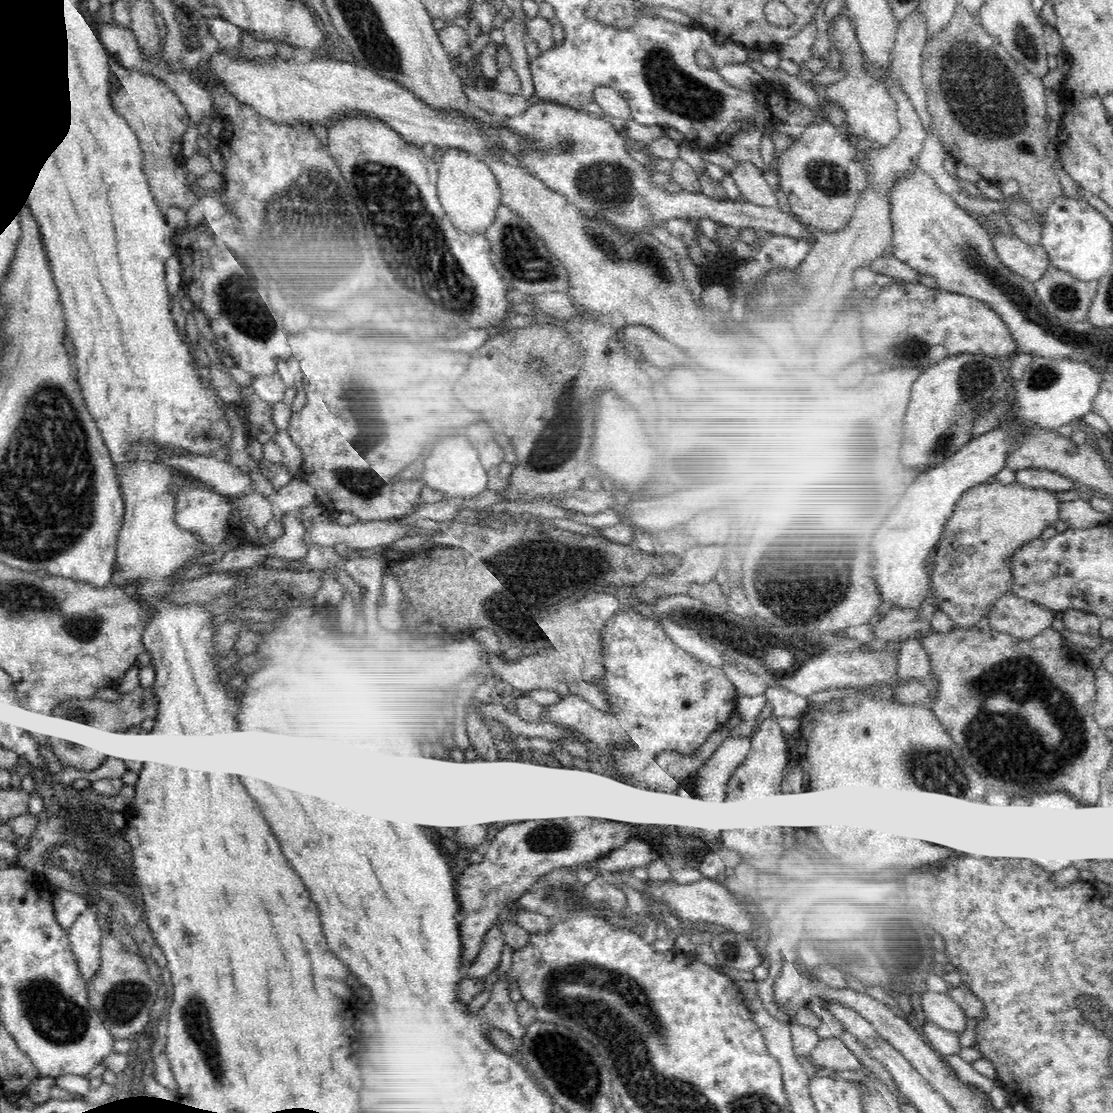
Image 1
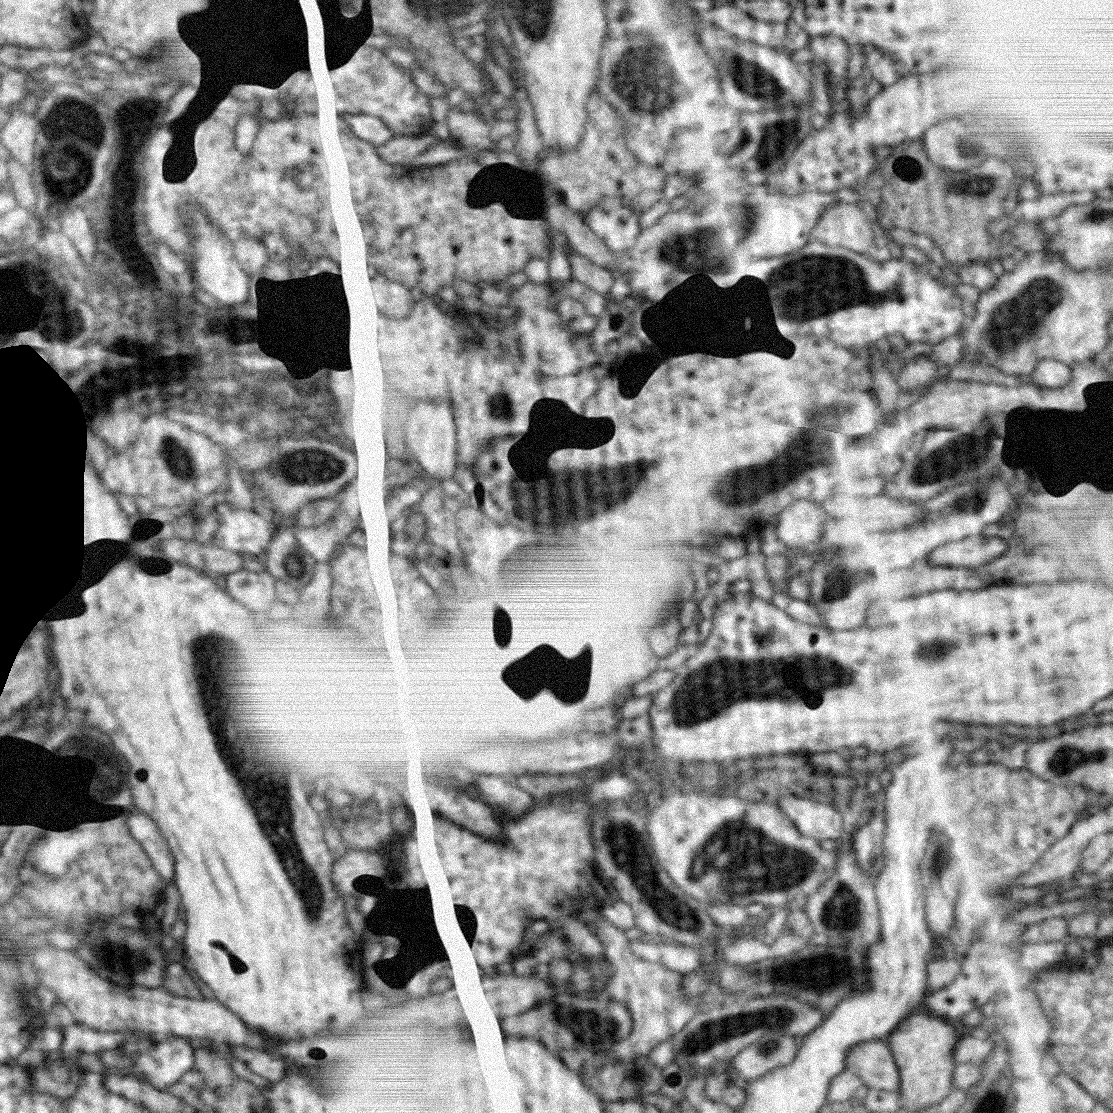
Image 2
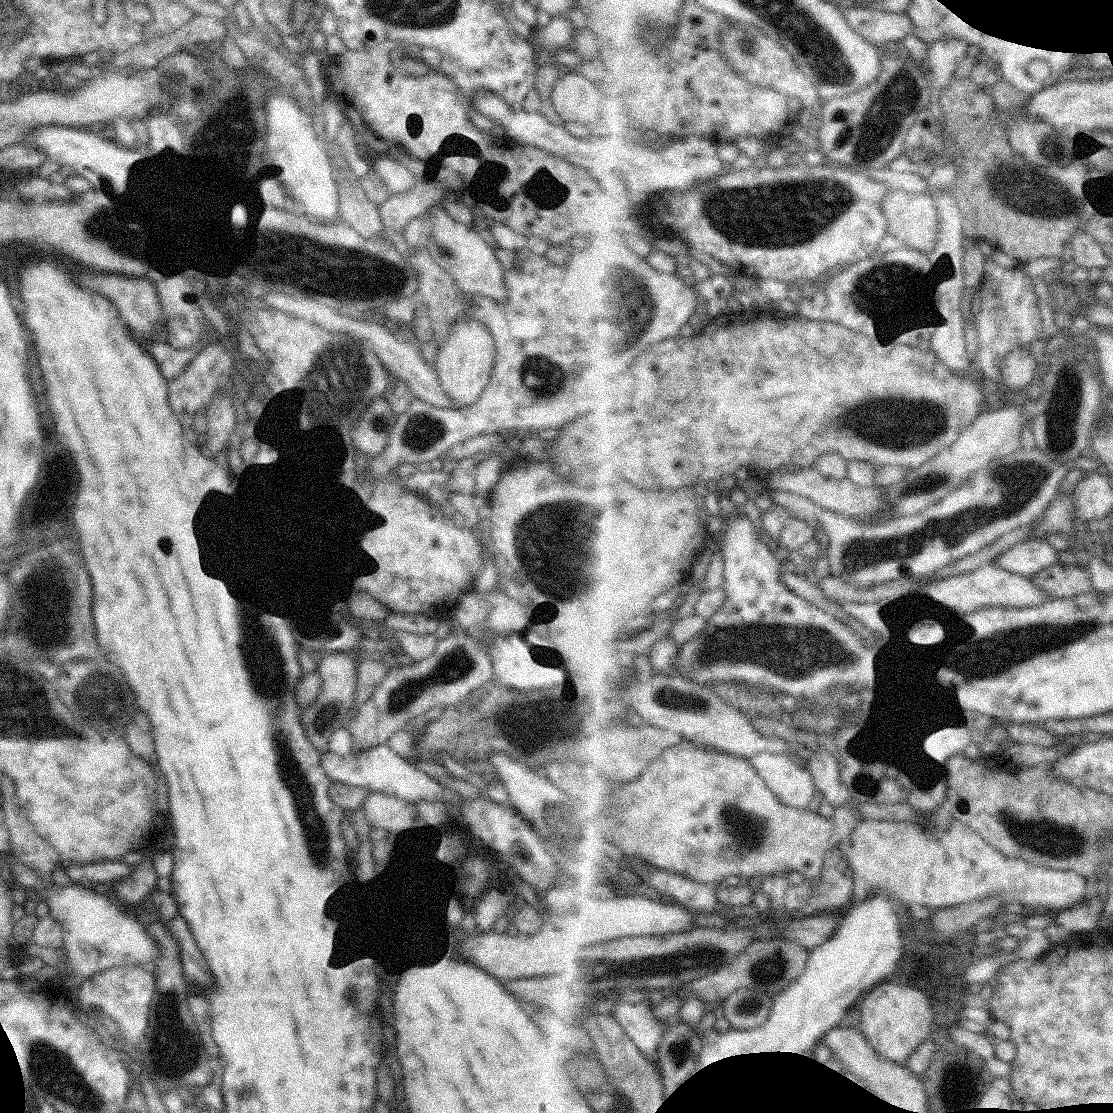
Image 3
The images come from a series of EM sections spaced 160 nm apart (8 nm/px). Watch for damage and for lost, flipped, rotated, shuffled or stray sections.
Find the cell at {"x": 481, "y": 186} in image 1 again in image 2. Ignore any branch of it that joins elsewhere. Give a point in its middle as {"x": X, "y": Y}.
{"x": 431, "y": 436}

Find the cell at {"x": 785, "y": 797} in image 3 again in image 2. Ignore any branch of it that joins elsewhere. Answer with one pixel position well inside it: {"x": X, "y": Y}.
{"x": 815, "y": 819}

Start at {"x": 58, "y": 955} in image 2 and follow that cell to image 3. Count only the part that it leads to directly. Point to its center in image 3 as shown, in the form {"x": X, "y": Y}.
{"x": 96, "y": 935}

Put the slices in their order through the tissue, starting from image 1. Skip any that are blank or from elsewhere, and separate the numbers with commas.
1, 3, 2

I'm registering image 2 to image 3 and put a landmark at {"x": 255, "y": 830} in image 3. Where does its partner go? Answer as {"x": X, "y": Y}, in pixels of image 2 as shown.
{"x": 250, "y": 889}

